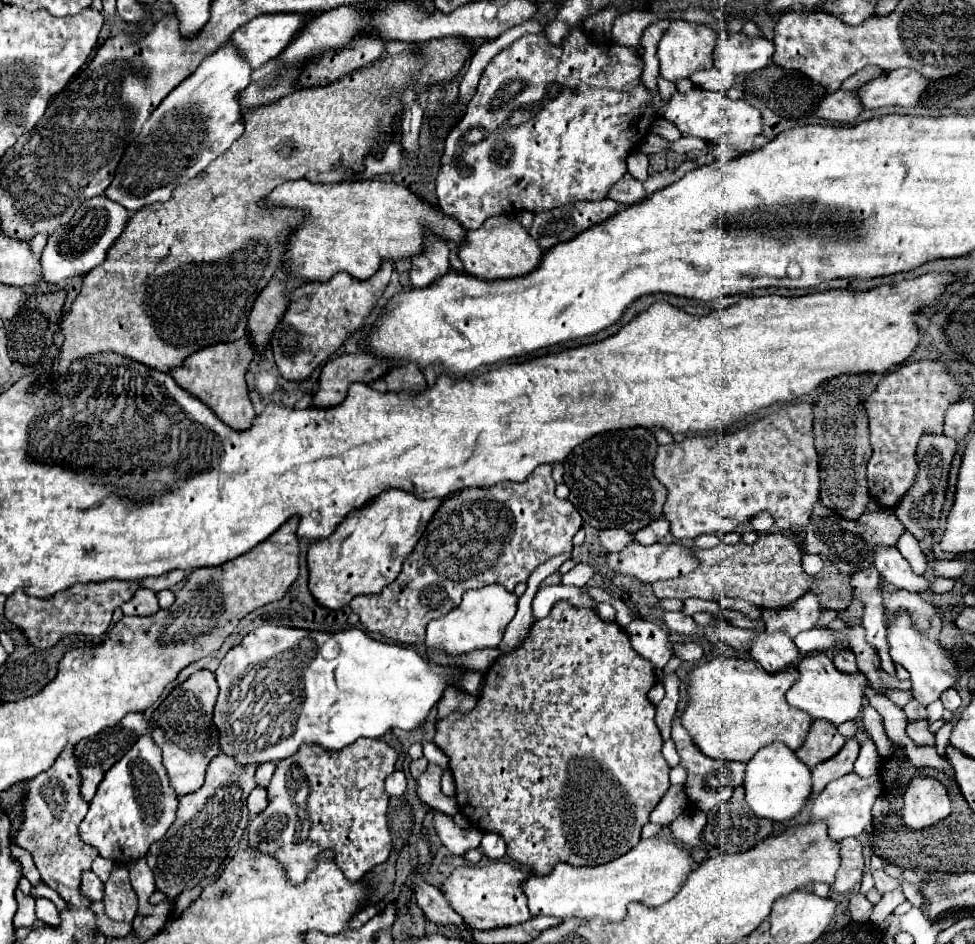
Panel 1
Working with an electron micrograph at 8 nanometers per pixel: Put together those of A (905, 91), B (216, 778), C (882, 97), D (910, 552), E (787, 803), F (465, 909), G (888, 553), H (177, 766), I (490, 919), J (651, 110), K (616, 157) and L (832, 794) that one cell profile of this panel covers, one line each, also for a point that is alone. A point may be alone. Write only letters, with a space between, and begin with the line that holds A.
A C
B
D
E
F I
G
H
J K
L

